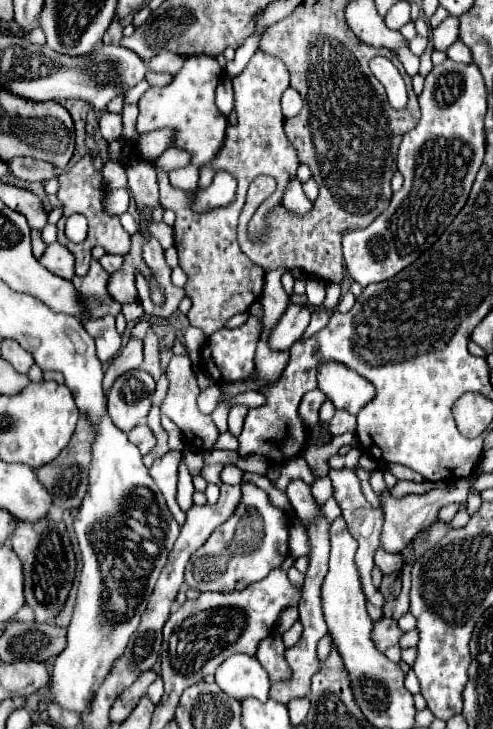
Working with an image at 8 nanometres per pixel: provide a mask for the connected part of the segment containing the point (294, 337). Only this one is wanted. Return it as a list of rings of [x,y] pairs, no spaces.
[[[290,303],[286,313],[282,315],[282,319],[278,321],[278,325],[272,329],[270,347],[274,351],[290,349],[290,345],[294,341],[298,341],[302,337],[302,333],[306,331],[306,327],[310,323],[310,315],[312,315],[312,311],[306,305]]]

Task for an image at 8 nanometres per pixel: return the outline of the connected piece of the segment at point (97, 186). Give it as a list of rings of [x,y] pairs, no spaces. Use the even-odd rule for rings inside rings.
[[[88,151],[72,169],[60,173],[58,175],[58,185],[60,185],[58,187],[58,199],[60,199],[62,209],[64,209],[64,213],[62,213],[60,221],[58,221],[58,243],[68,247],[72,251],[72,255],[76,257],[76,265],[74,265],[76,275],[80,275],[80,277],[86,275],[88,265],[90,265],[90,249],[96,247],[96,245],[100,245],[106,253],[118,253],[118,255],[128,253],[128,249],[130,249],[130,235],[122,229],[118,217],[116,215],[108,215],[108,211],[104,207],[106,181],[102,177],[102,171],[96,169],[96,165],[94,165],[94,153]],[[72,213],[82,213],[88,219],[88,237],[80,245],[68,241],[66,235],[64,235],[64,223],[66,223],[68,215],[72,215]]]

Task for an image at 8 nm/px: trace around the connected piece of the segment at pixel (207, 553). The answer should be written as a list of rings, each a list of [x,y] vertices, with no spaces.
[[[241,483],[242,501],[236,513],[216,529],[206,543],[192,553],[186,567],[186,583],[198,591],[230,593],[264,579],[272,569],[280,567],[288,557],[288,517],[274,507],[268,493],[252,485]]]

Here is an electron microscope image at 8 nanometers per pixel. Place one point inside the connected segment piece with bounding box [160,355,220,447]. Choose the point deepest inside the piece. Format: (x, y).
(179, 404)

